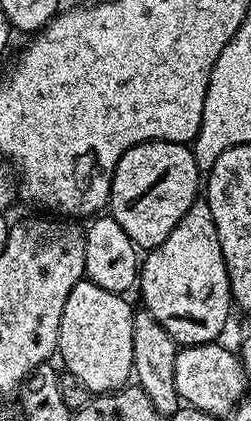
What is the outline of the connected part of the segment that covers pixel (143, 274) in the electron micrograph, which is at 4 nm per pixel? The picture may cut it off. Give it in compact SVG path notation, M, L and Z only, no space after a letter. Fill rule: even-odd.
M200 197L189 205L189 213L173 225L173 233L161 241L161 245L150 248L142 256L137 280L137 292L143 298L142 306L159 322L161 329L173 337L179 347L196 347L202 343L214 343L227 327L227 318L233 312L231 282L221 253L221 237L217 237L217 225L206 198Z

